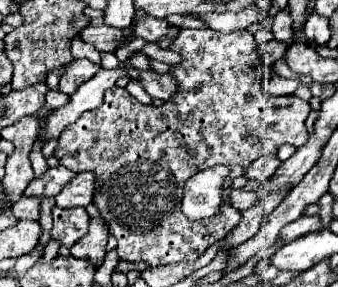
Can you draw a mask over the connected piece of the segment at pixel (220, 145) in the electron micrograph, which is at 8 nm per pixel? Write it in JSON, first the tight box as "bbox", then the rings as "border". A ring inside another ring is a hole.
{"bbox":[53,29,311,267],"border":[[[181,29],[181,35],[175,39],[171,49],[181,53],[183,57],[183,63],[175,67],[170,66],[169,74],[173,75],[179,85],[171,103],[165,103],[163,107],[149,105],[143,111],[143,105],[137,99],[133,99],[127,89],[111,87],[105,93],[105,101],[99,109],[83,113],[75,123],[61,131],[59,145],[53,153],[59,159],[59,165],[71,169],[73,173],[95,173],[93,203],[99,209],[103,221],[107,223],[109,233],[117,239],[119,259],[129,263],[143,261],[149,267],[195,261],[197,257],[201,257],[207,247],[223,239],[241,219],[241,213],[230,204],[231,181],[243,175],[251,161],[263,155],[277,155],[277,149],[285,143],[301,147],[309,139],[305,127],[305,119],[311,111],[309,103],[295,95],[275,97],[265,89],[265,61],[259,57],[257,43],[249,31],[219,35],[211,29]],[[215,77],[243,81],[215,81]],[[211,165],[225,165],[229,169],[229,175],[223,183],[223,205],[219,212],[209,219],[189,221],[181,213],[185,181],[187,177]]]}

